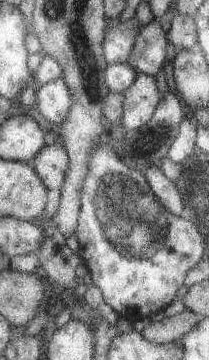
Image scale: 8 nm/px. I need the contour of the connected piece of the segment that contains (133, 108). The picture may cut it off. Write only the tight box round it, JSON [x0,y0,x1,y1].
[120,74,162,132]

